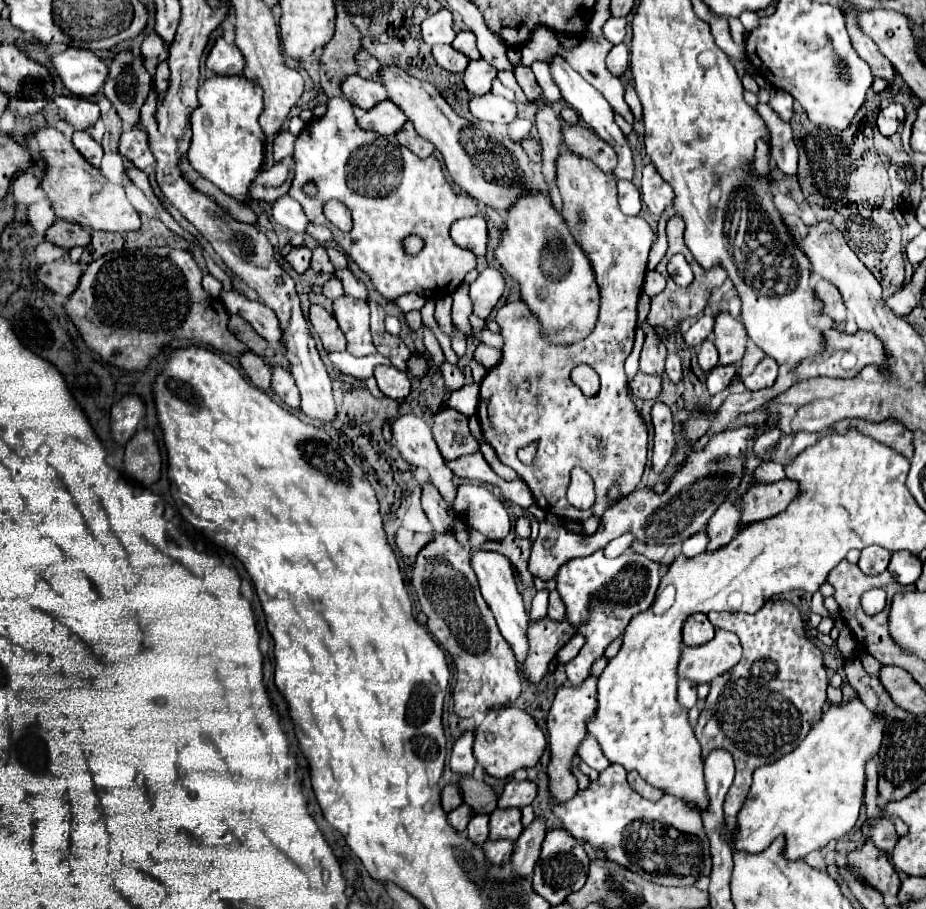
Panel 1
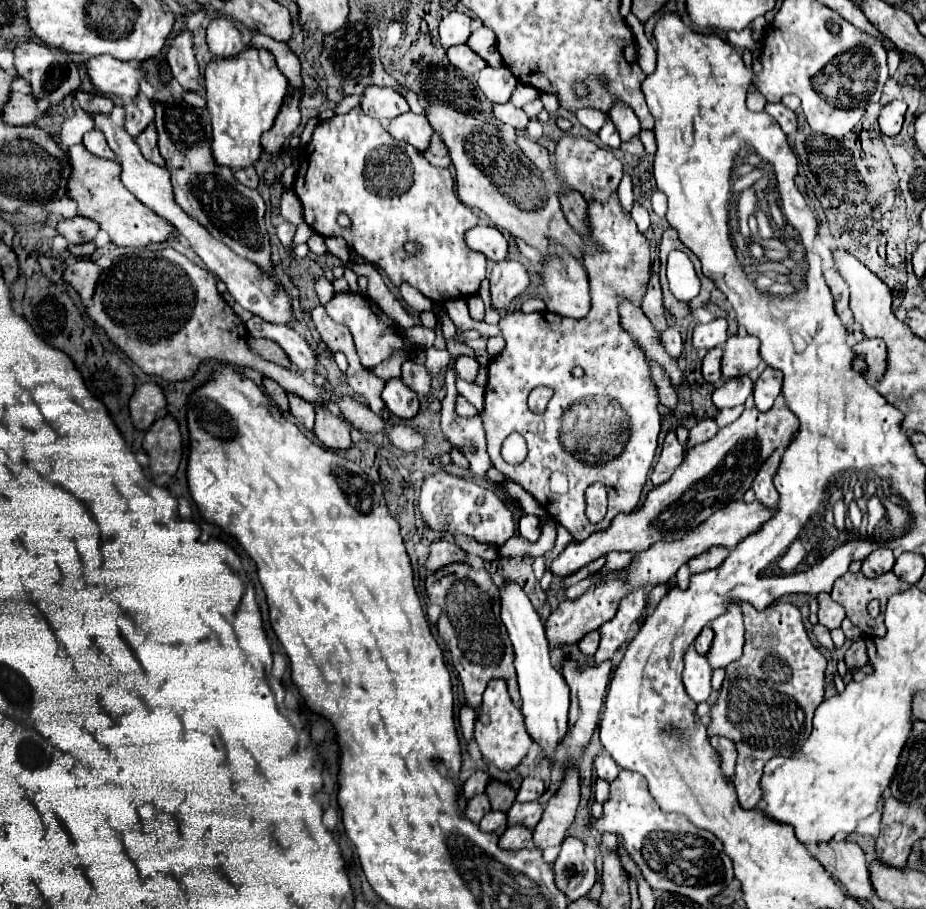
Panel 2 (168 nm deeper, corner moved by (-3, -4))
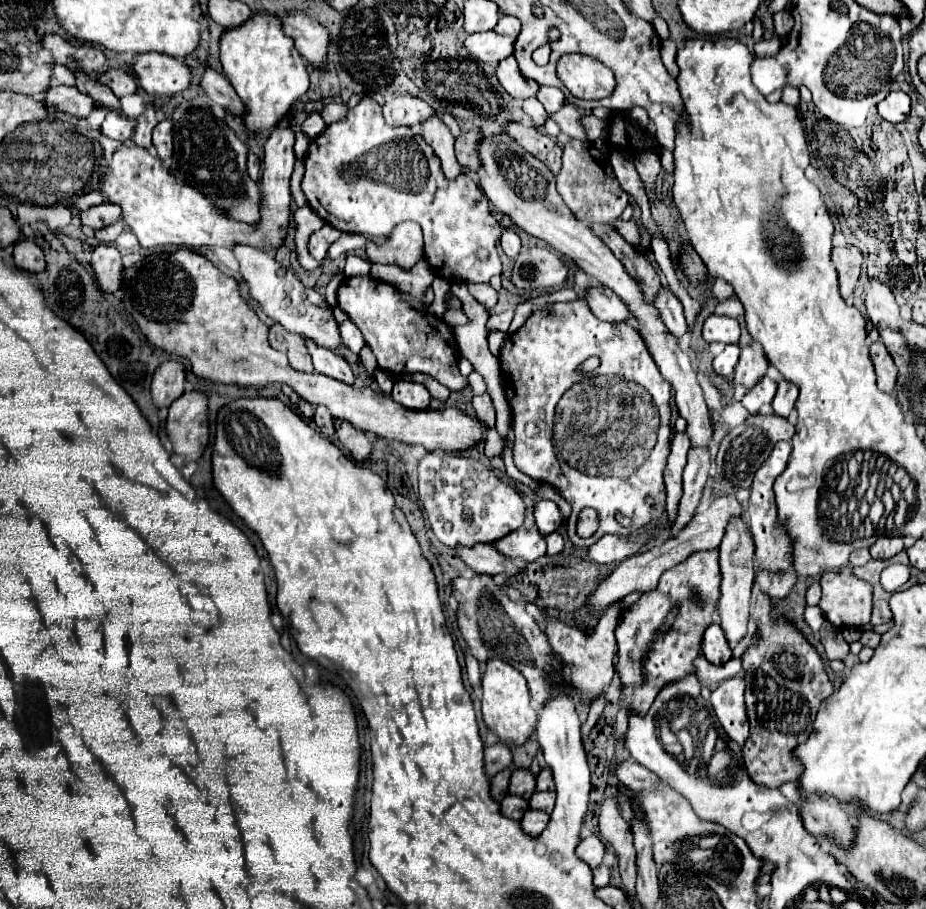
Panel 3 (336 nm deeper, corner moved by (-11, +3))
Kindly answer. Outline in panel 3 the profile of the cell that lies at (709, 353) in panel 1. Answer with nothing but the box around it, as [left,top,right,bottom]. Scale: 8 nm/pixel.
[713,345,739,377]

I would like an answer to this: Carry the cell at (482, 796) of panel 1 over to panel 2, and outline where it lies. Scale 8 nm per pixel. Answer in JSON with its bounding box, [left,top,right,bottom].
[485,780,517,812]

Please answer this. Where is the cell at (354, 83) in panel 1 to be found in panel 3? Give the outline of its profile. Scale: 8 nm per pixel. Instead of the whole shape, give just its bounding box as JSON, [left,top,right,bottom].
[383,95,435,125]

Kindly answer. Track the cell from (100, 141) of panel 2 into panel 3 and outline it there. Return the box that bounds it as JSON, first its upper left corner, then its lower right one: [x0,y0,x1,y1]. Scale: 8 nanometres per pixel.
[101,111,135,141]

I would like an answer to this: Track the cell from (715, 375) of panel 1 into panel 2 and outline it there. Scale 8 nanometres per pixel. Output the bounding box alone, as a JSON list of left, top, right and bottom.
[713,376,755,410]

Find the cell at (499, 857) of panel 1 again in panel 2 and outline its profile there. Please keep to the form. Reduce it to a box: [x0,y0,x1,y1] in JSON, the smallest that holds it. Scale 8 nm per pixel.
[499,824,533,850]

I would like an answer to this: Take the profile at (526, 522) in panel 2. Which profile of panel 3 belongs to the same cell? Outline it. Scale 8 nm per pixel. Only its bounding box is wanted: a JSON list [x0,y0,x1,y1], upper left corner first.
[533,499,563,535]

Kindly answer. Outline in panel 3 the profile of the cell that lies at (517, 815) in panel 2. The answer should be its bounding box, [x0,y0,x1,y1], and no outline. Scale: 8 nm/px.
[529,793,555,813]

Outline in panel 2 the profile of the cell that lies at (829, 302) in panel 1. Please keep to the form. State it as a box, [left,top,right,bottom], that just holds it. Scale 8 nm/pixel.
[825,268,849,314]

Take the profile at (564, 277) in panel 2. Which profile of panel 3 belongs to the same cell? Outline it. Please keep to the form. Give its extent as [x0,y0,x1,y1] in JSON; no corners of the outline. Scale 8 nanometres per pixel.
[583,285,631,321]

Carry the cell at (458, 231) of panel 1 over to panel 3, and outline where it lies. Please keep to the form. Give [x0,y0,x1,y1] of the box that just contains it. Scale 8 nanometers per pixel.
[501,229,521,259]

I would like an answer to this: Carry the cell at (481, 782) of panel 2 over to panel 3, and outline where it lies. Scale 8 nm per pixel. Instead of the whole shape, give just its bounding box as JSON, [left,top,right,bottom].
[485,743,511,777]

